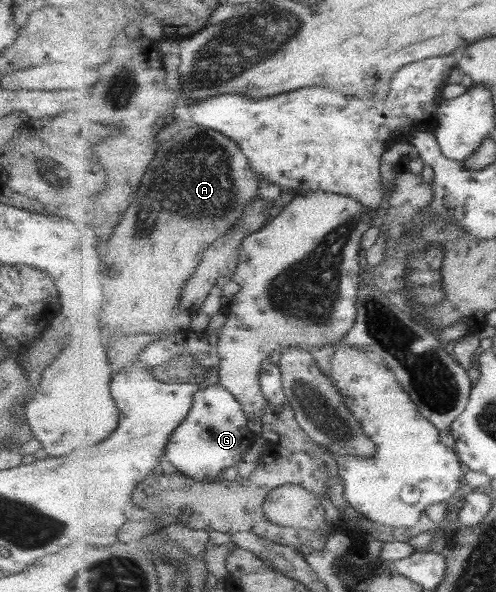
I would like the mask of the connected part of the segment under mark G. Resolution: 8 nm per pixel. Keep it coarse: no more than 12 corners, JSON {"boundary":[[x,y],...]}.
{"boundary":[[221,383],[197,392],[165,458],[197,481],[244,460],[258,434]]}

